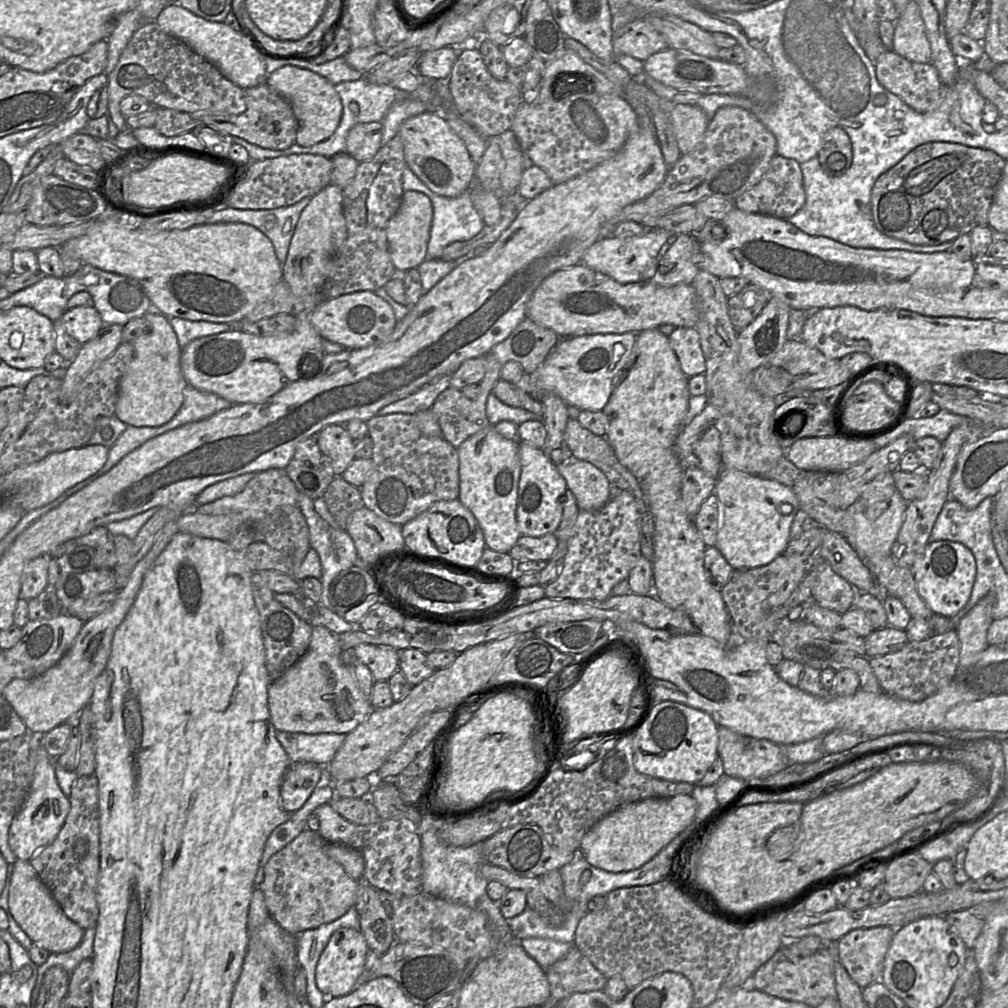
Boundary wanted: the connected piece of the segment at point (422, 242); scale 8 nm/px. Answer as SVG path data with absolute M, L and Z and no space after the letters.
M404 191L398 211L386 226L390 258L396 270L408 271L417 268L427 259L432 219L433 208L429 198L418 191Z

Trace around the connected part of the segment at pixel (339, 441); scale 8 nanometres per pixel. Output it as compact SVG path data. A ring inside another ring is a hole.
M328 425L317 433L315 440L324 462L335 476L340 476L355 457L354 439L345 425Z

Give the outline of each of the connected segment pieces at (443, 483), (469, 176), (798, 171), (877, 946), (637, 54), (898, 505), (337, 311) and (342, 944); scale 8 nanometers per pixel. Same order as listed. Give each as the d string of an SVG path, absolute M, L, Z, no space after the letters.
M392 413L375 416L366 422L367 436L373 443L372 469L360 487L362 505L380 518L400 526L412 520L437 501L451 501L459 495L459 459L457 448L442 437L424 434L416 424L416 415Z
M426 111L410 117L401 125L399 136L404 145L406 166L432 192L439 196L454 198L470 190L474 183L476 164L442 114Z
M776 154L761 180L733 202L735 207L747 213L769 215L788 220L803 207L805 201L806 194L801 165L794 159Z
M889 926L859 928L837 941L839 960L860 988L880 980L895 933L896 928Z
M645 18L629 22L616 32L612 31L612 46L616 57L624 54L641 61L670 47L665 36Z
M893 472L879 474L865 486L858 499L847 509L853 519L852 533L843 535L860 559L865 561L872 555L890 555L904 520L907 502L895 486Z
M358 291L322 301L309 314L309 321L323 339L342 345L345 349L362 349L387 338L396 326L391 306L372 291Z
M340 928L333 933L323 950L316 966L315 980L318 989L324 994L324 1002L334 997L345 996L352 992L364 974L369 947L360 930Z

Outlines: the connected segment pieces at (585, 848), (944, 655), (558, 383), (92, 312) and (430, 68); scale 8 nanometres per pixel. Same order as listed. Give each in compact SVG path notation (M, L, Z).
M690 794L624 804L602 818L584 835L579 855L592 866L607 872L638 869L692 825L696 810L697 802Z
M955 629L925 640L908 642L894 653L869 658L869 664L882 691L912 702L922 701L947 685L957 675L960 659L960 642Z
M591 334L561 338L530 377L533 376L534 384L540 393L555 394L567 406L575 406L580 410L602 411L630 362L637 334Z
M94 306L67 309L61 321L67 334L81 345L93 339L104 326L101 315Z
M442 47L421 53L416 71L425 78L447 79L458 57L457 49Z

